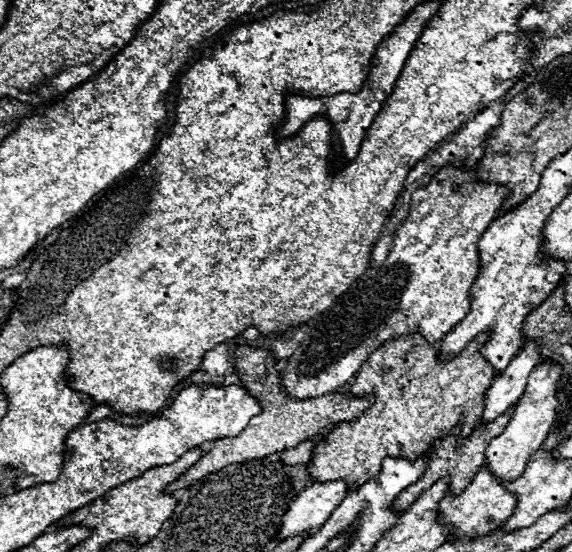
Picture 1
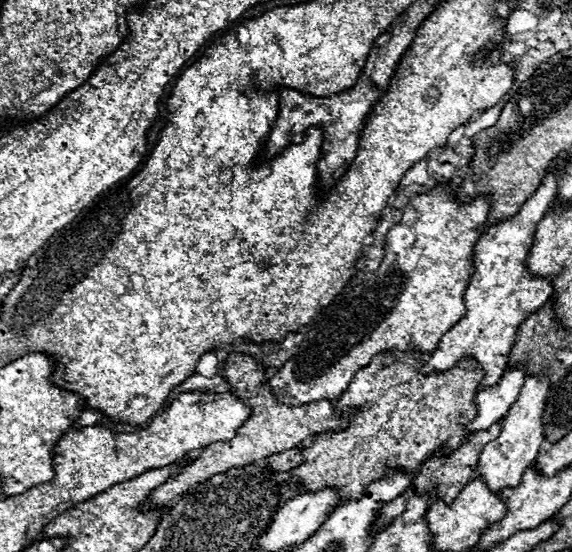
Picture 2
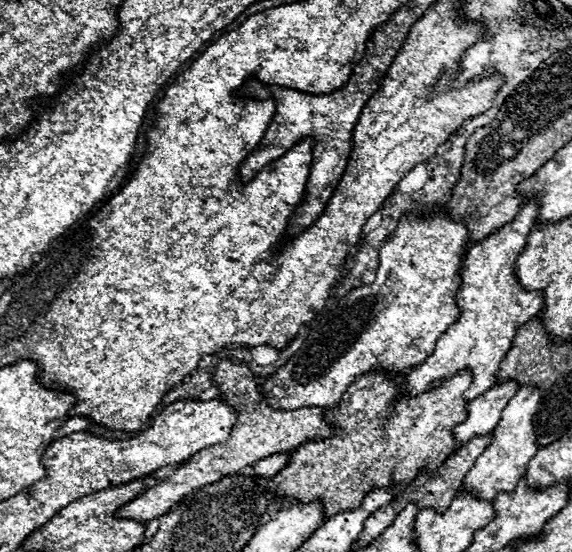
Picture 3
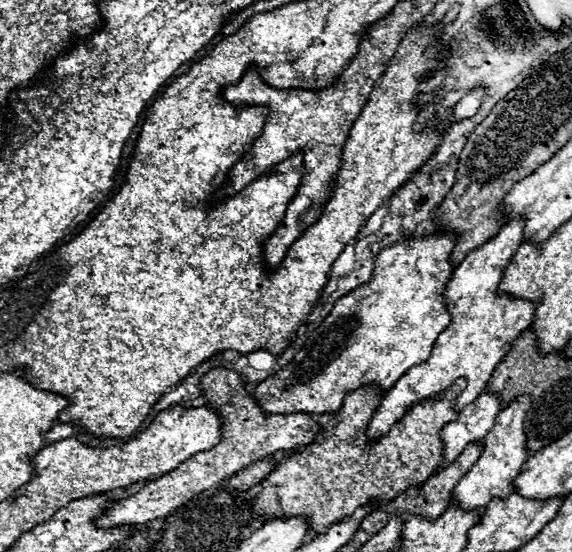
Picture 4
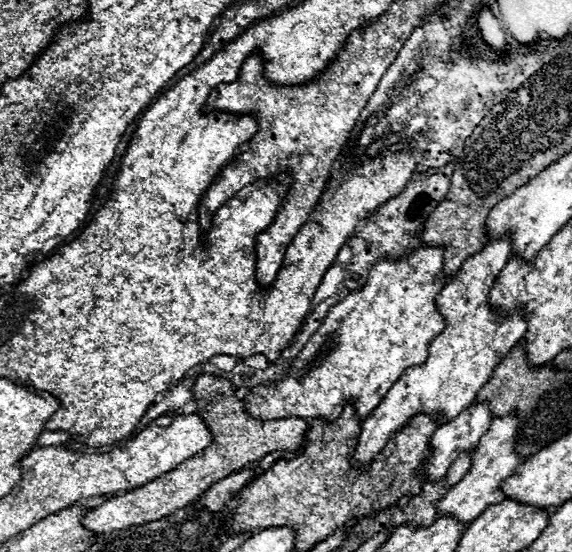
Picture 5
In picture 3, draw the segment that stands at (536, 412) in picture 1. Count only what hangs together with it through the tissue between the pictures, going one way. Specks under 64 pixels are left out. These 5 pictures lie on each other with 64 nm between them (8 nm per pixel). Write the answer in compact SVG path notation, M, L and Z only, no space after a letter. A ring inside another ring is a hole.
M524 386L516 392L512 402L508 402L508 406L504 408L500 422L496 424L496 430L490 432L492 438L490 438L488 448L474 462L472 470L466 474L466 478L462 482L462 492L476 494L476 498L480 498L480 500L492 500L496 494L500 494L500 492L510 494L516 488L518 480L526 472L526 464L538 450L536 434L532 430L532 416L536 414L538 402L540 402L540 392L536 388Z

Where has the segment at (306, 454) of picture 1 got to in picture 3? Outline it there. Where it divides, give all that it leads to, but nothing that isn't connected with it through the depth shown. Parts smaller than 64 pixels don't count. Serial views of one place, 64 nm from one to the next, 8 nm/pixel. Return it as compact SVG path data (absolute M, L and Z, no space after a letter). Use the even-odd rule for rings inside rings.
M272 454L272 456L268 456L268 458L264 458L264 460L256 462L256 464L252 464L252 468L254 468L252 476L268 478L268 476L276 474L280 468L284 468L286 462L288 462L288 456L284 456L284 454Z

